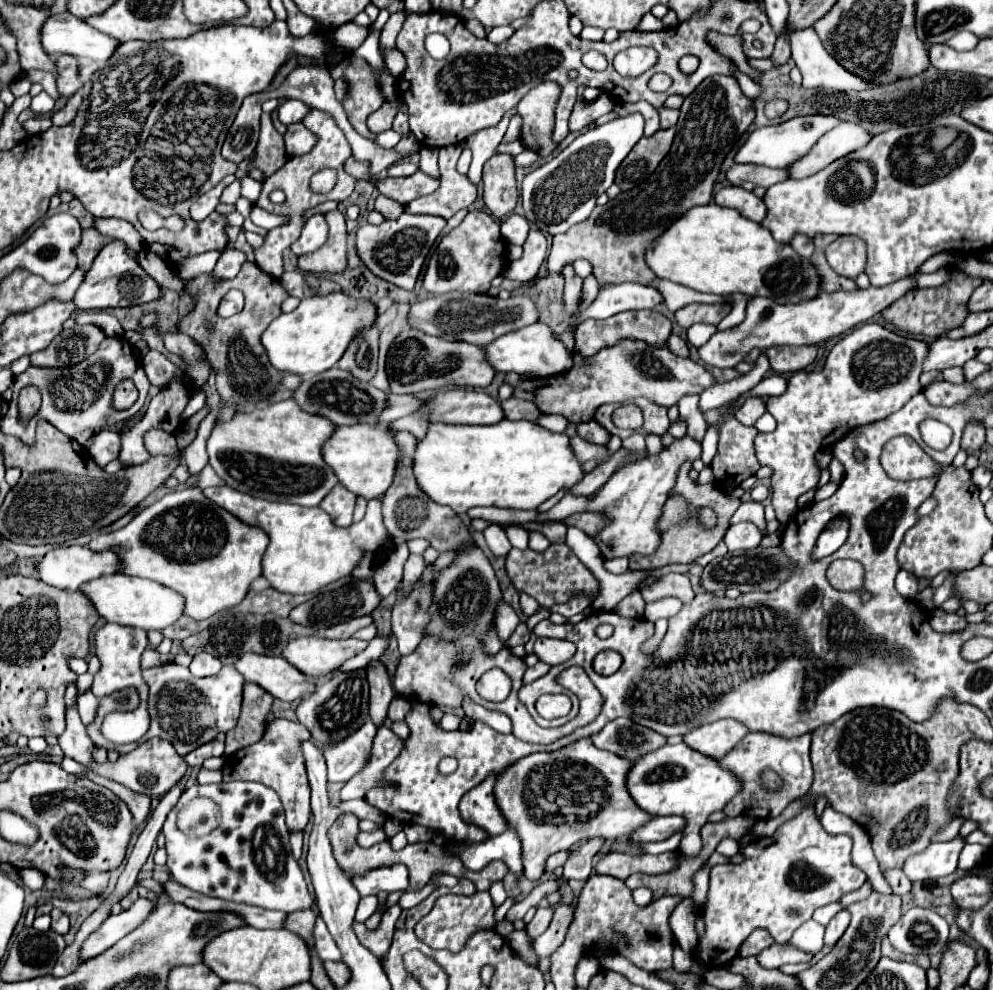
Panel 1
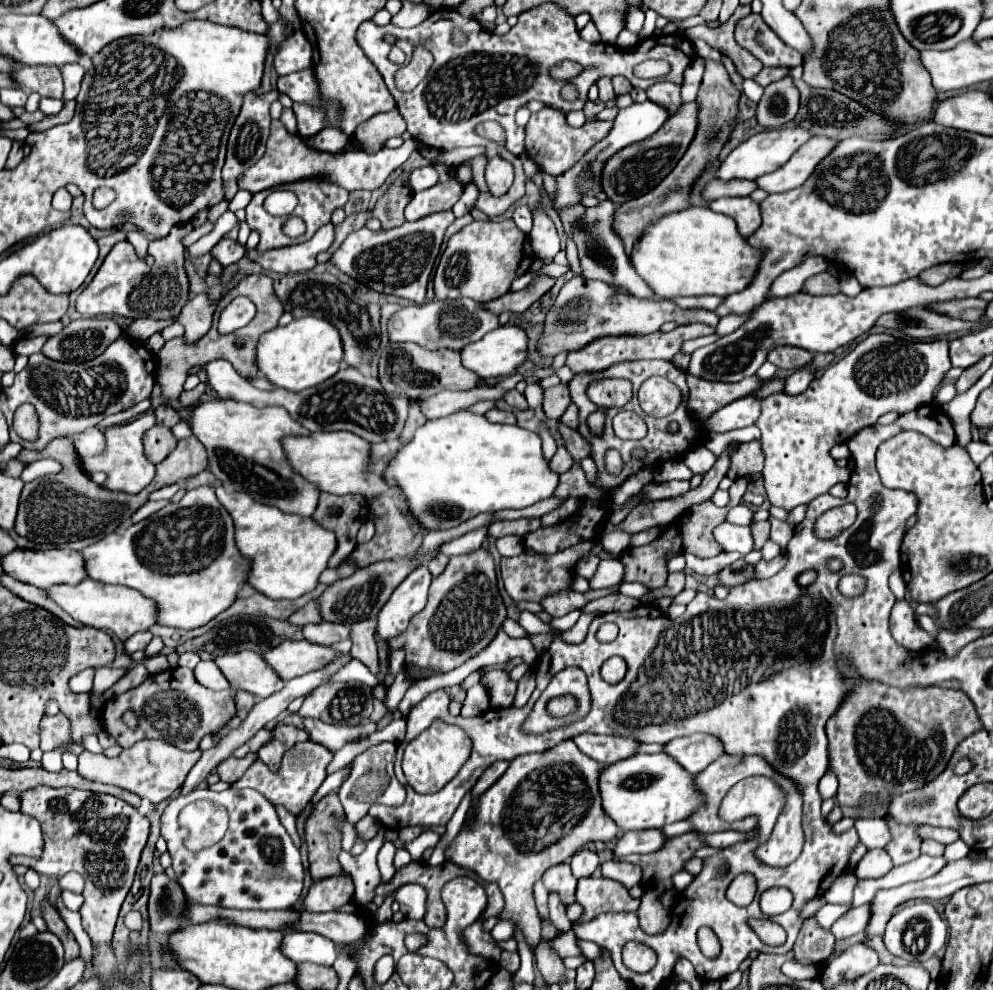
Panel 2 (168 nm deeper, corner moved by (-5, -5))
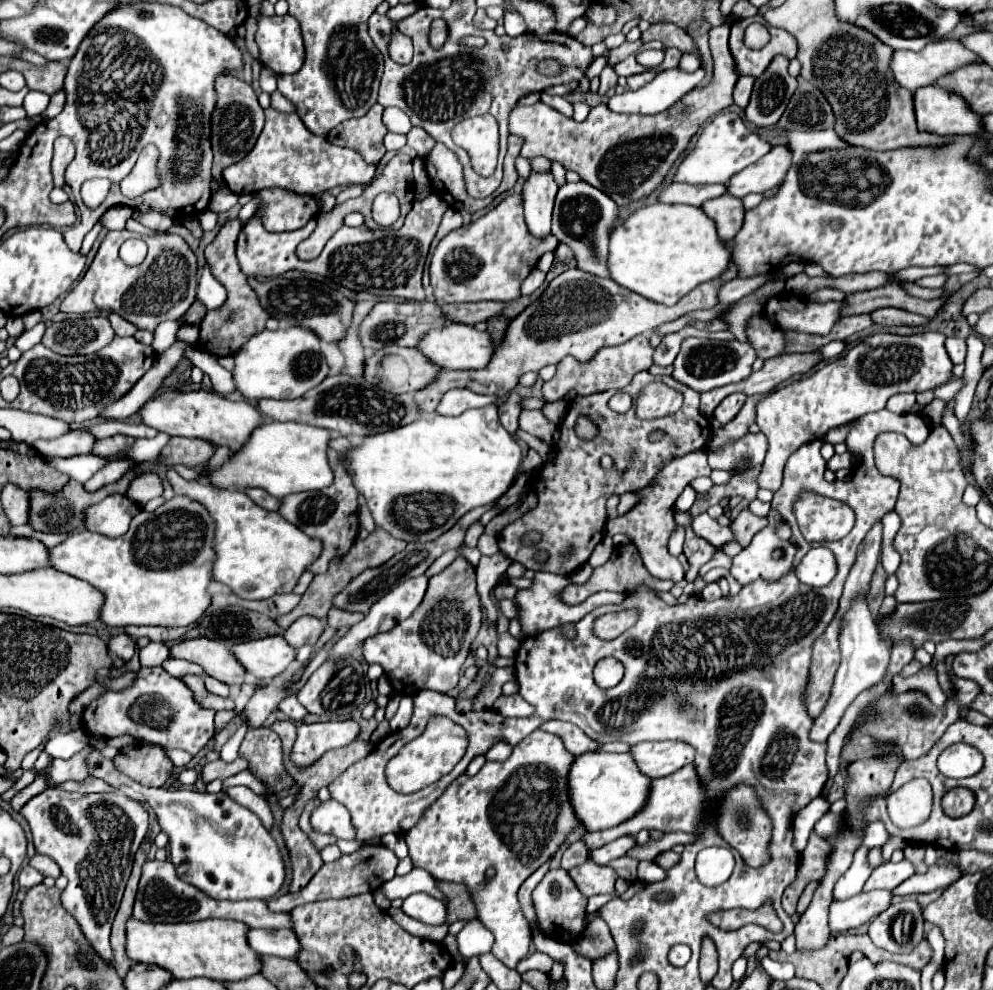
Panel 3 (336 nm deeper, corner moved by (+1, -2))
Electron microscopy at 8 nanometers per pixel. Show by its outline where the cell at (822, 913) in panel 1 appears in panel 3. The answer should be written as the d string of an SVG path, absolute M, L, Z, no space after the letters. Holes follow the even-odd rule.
M903 859L899 863L883 863L881 867L877 867L871 877L865 883L865 891L873 891L873 889L895 889L899 883L903 883L905 879L909 879L915 873L915 867L911 861Z

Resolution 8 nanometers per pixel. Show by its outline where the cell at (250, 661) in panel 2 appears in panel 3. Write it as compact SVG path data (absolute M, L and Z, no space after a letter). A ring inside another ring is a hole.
M197 637L197 639L185 639L171 647L171 655L175 659L187 659L205 669L211 677L227 683L227 685L241 685L245 681L245 667L233 659L233 651L225 647L221 641Z

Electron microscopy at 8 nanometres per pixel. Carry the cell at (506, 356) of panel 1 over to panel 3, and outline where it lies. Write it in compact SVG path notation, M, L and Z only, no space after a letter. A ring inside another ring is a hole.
M451 323L445 325L443 329L429 331L417 347L443 369L485 369L495 351L495 343L489 331L479 331L473 325L461 325L461 323Z

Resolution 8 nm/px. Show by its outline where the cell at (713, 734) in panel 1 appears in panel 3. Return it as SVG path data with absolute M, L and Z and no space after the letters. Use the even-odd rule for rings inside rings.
M649 741L639 743L631 749L641 773L649 777L667 777L687 763L693 763L695 753L693 747L681 741Z

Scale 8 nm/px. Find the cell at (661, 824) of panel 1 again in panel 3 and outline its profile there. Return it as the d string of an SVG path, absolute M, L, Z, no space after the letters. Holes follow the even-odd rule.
M623 835L621 839L615 839L615 841L611 841L611 843L605 843L605 845L599 847L599 849L595 849L595 851L591 853L591 857L593 857L593 861L595 861L597 865L607 865L609 861L613 861L613 859L617 859L617 857L623 857L629 849L633 849L633 845L637 845L637 843L635 843L635 837Z

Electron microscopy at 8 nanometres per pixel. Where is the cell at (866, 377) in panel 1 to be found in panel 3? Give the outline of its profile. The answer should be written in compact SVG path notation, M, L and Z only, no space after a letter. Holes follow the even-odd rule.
M933 331L909 337L877 333L851 347L845 357L829 361L819 371L787 387L775 389L761 399L761 403L757 403L755 423L767 435L769 449L757 477L759 487L777 491L789 455L801 445L823 439L827 431L847 425L869 411L883 409L887 399L897 393L921 393L947 383L951 379L953 363L943 343L945 335Z

